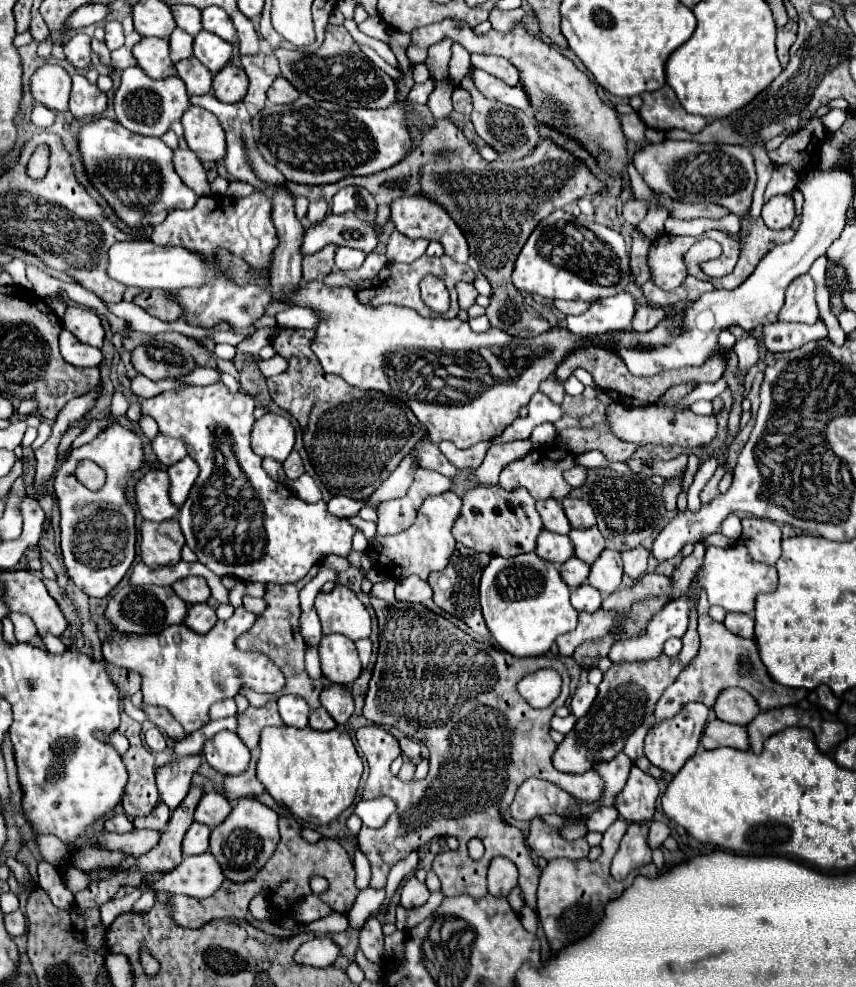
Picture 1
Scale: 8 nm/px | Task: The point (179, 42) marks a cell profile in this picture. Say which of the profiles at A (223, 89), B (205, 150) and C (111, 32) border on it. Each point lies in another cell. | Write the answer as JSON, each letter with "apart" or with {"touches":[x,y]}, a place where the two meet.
{"A":"apart","B":"apart","C":"apart"}

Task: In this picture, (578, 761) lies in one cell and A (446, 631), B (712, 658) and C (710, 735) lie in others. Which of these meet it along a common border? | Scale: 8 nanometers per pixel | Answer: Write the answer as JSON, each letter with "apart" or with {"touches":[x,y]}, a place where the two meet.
{"A":{"touches":[563,771]},"B":{"touches":[684,668]},"C":"apart"}

